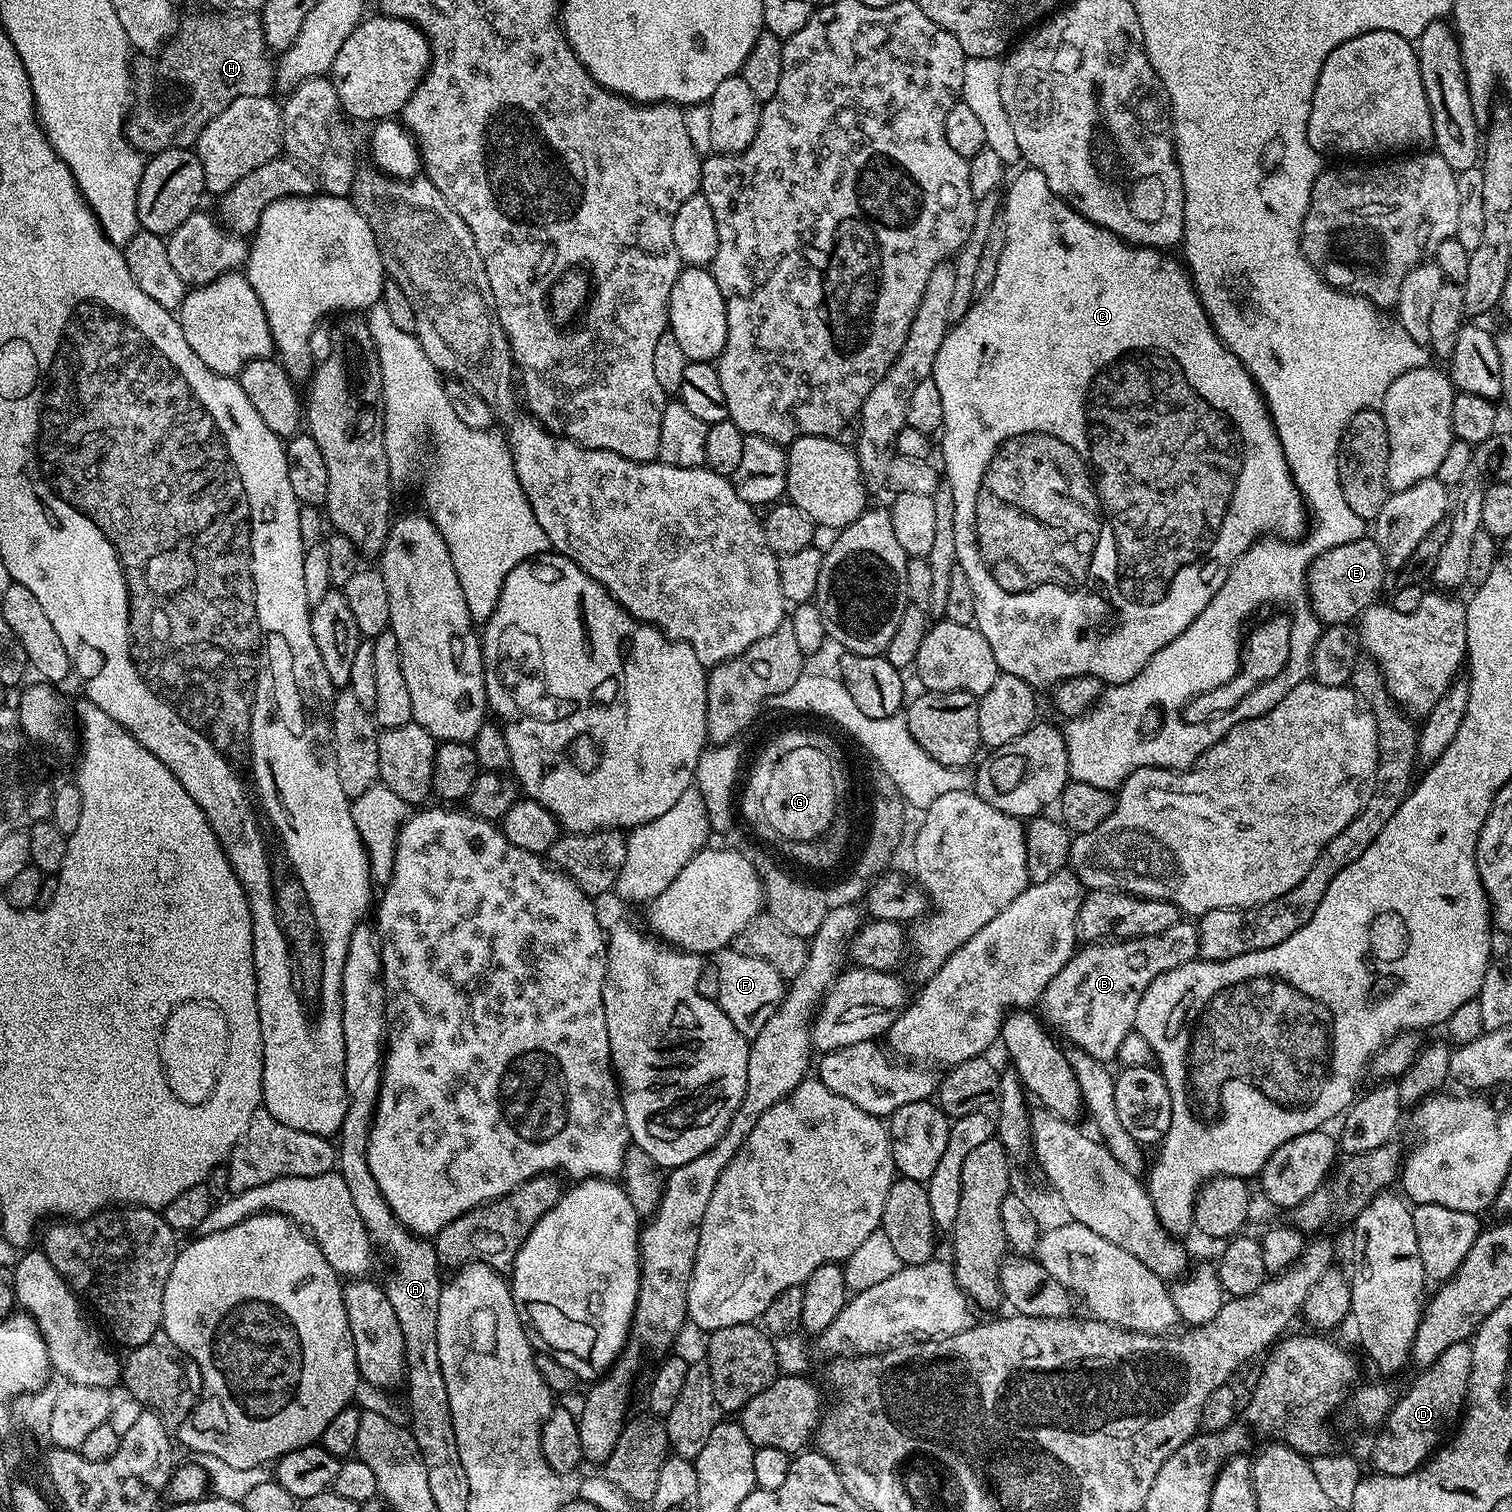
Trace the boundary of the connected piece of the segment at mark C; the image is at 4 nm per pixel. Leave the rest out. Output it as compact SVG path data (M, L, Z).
M1024 166L1024 167L1021 167L1021 168L1020 168L1020 169L1019 169L1019 171L1020 171L1020 170L1021 170L1021 172L1020 172L1020 173L1018 173L1018 174L1017 174L1017 176L1016 176L1016 177L1014 177L1014 178L1013 178L1013 180L1012 180L1012 177L1011 177L1011 180L1010 180L1010 183L1009 183L1009 184L1008 184L1008 185L1007 185L1007 188L1006 188L1006 195L1005 195L1005 196L1004 196L1004 197L1003 197L1003 200L1002 200L1002 219L1003 219L1003 222L1004 222L1004 233L1005 233L1005 234L1006 234L1006 246L1005 246L1005 247L1004 247L1004 249L1003 249L1003 250L1002 250L1002 258L1001 258L1001 259L1000 259L1000 261L999 261L999 262L998 262L998 274L994 274L994 282L993 282L993 283L992 283L992 285L991 285L991 286L990 286L990 290L989 290L989 291L988 291L988 293L987 293L987 294L986 294L986 295L984 295L984 296L982 296L982 297L979 297L979 299L977 299L977 300L976 300L976 301L975 301L975 303L973 303L973 305L972 305L972 308L971 308L971 309L970 309L970 310L969 310L969 312L967 312L967 314L965 314L965 315L964 315L964 316L963 316L963 317L962 317L962 319L960 319L960 320L957 320L957 321L955 321L955 323L953 323L953 324L952 324L952 325L951 325L951 327L949 327L949 329L948 329L948 333L946 333L946 335L944 335L944 341L943 341L943 342L942 342L942 346L941 346L941 347L940 347L940 349L939 349L939 350L938 350L938 358L937 358L937 359L936 359L936 366L935 366L935 369L934 369L934 379L935 379L935 382L936 382L936 385L937 385L937 386L938 386L938 390L939 390L939 392L941 392L941 394L942 394L942 414L943 414L943 415L944 415L944 427L943 427L943 429L942 429L942 437L943 437L943 436L944 436L944 468L943 468L943 464L942 464L942 472L943 472L943 475L944 475L944 476L945 476L945 477L946 477L946 483L948 483L948 485L949 485L949 486L950 486L950 490L954 490L954 550L955 550L955 551L956 551L956 563L957 563L957 565L958 565L958 567L959 567L959 568L961 568L961 569L962 569L962 570L966 570L966 578L970 578L970 590L974 590L974 614L975 614L975 615L976 615L976 619L975 619L975 621L974 621L974 626L975 626L975 627L976 627L976 628L977 628L977 630L979 630L979 632L980 632L980 633L981 633L981 634L982 634L982 638L986 638L986 642L990 642L990 650L994 650L994 658L995 658L995 659L996 659L996 661L997 661L997 662L998 662L998 666L999 666L999 667L1000 667L1000 671L1001 671L1001 672L1005 672L1005 673L1006 673L1006 674L1014 674L1014 678L1022 678L1022 682L1026 682L1026 683L1027 683L1027 684L1029 684L1029 686L1031 686L1031 687L1032 687L1032 688L1035 688L1035 689L1037 689L1037 690L1043 690L1043 688L1045 688L1045 690L1048 690L1048 689L1051 689L1051 688L1052 688L1052 687L1053 687L1053 686L1055 686L1055 685L1058 685L1058 684L1060 684L1060 683L1062 683L1062 681L1064 681L1064 680L1069 680L1069 679L1070 679L1070 678L1074 678L1074 677L1075 677L1075 676L1093 676L1093 677L1094 677L1094 678L1098 678L1098 679L1099 679L1099 680L1103 680L1103 681L1104 681L1104 683L1105 683L1105 685L1108 685L1108 686L1111 686L1111 685L1114 685L1114 684L1125 684L1125 682L1126 682L1126 681L1128 681L1128 680L1129 680L1129 679L1130 679L1130 678L1134 678L1134 677L1135 677L1135 676L1136 676L1136 675L1138 675L1138 674L1139 674L1139 672L1141 672L1141 671L1142 671L1142 669L1144 669L1144 667L1145 667L1145 666L1146 666L1146 662L1150 662L1150 658L1154 658L1154 654L1158 654L1158 650L1162 650L1162 646L1166 646L1166 645L1167 645L1167 644L1169 644L1169 643L1170 643L1170 642L1174 642L1174 638L1178 638L1178 634L1182 634L1182 633L1183 633L1183 632L1184 632L1184 631L1185 631L1185 630L1187 630L1187 628L1188 628L1188 627L1189 627L1189 626L1190 626L1190 622L1194 622L1194 618L1198 618L1198 614L1202 614L1202 610L1206 610L1206 606L1207 606L1207 604L1208 604L1208 603L1209 603L1209 602L1210 602L1210 600L1211 600L1211 599L1212 599L1212 598L1214 598L1214 594L1217 594L1217 592L1218 592L1218 590L1219 590L1219 589L1220 589L1220 587L1221 587L1221 586L1222 586L1222 582L1226 582L1226 578L1227 578L1227 577L1228 577L1228 575L1229 575L1229 574L1230 574L1230 570L1231 570L1231 569L1232 569L1232 568L1233 568L1233 566L1235 566L1235 564L1236 564L1236 560L1237 560L1237 559L1238 559L1238 558L1239 558L1239 556L1241 556L1241 554L1242 554L1242 553L1243 553L1243 552L1244 552L1244 551L1245 551L1245 550L1247 550L1247 549L1248 549L1248 548L1250 548L1250 547L1252 547L1252 545L1253 545L1253 544L1255 544L1255 543L1257 543L1257 541L1259 541L1259 540L1260 540L1260 539L1261 539L1261 538L1264 538L1264 537L1267 537L1267 536L1268 536L1268 535L1269 535L1269 534L1271 534L1271 535L1272 535L1272 536L1273 536L1273 537L1276 537L1276 538L1279 538L1279 539L1281 539L1281 540L1283 540L1283 541L1285 541L1285 542L1296 542L1296 541L1299 541L1299 540L1300 540L1300 539L1301 539L1301 537L1303 537L1303 536L1304 536L1304 535L1305 535L1305 532L1306 532L1306 529L1307 529L1307 528L1308 528L1308 527L1309 527L1309 524L1310 524L1310 513L1309 513L1309 511L1308 511L1308 509L1307 509L1307 507L1306 507L1306 505L1305 505L1305 503L1304 503L1304 497L1303 497L1303 496L1301 496L1301 494L1300 494L1300 488L1299 488L1299 487L1298 487L1298 485L1296 485L1296 483L1295 483L1295 482L1294 482L1294 478L1293 478L1293 477L1292 477L1292 471L1291 471L1291 470L1290 470L1290 466L1289 466L1289 465L1288 465L1288 463L1287 463L1287 462L1286 462L1286 458L1285 458L1285 457L1284 457L1284 451L1283 451L1283 450L1282 450L1282 442L1281 442L1281 441L1280 441L1280 439L1279 439L1279 438L1278 438L1278 434L1277 434L1277 433L1276 433L1276 427L1275 427L1275 426L1274 426L1274 422L1273 422L1273 421L1272 421L1272 415L1270 415L1270 414L1269 414L1269 413L1268 413L1268 407L1267 407L1267 406L1266 406L1266 402L1265 402L1265 401L1264 401L1264 395L1263 395L1263 394L1261 394L1261 393L1260 393L1260 387L1258 387L1258 386L1257 386L1257 384L1256 384L1256 383L1255 383L1255 382L1254 382L1254 378L1253 378L1253 377L1252 377L1252 375L1250 375L1250 373L1249 373L1249 372L1248 372L1248 371L1247 371L1247 370L1246 370L1246 366L1242 366L1242 362L1241 362L1241 361L1240 361L1240 359L1238 359L1238 358L1237 358L1237 356L1235 356L1235 355L1234 355L1234 354L1233 354L1233 352L1232 352L1232 351L1230 351L1230 350L1229 350L1229 349L1228 349L1228 348L1225 348L1225 346L1224 346L1224 344L1223 344L1223 343L1222 343L1222 342L1221 342L1221 341L1220 341L1220 336L1219 336L1219 334L1218 334L1218 333L1216 333L1216 330L1215 330L1215 326L1214 326L1214 325L1212 325L1212 322L1211 322L1211 319L1210 319L1210 317L1208 317L1208 314L1207 314L1207 312L1206 312L1206 310L1205 310L1205 309L1204 309L1204 306L1203 306L1203 304L1202 304L1202 302L1201 302L1201 301L1200 301L1200 298L1199 298L1199 294L1197 294L1197 293L1196 293L1196 287L1195 287L1195 285L1194 285L1194 284L1193 284L1193 280L1192 280L1192 278L1191 278L1191 275L1190 275L1190 273L1189 273L1189 271L1188 271L1188 269L1187 269L1187 267L1185 267L1185 265L1184 265L1184 264L1183 264L1183 263L1181 263L1181 261L1180 261L1180 260L1179 260L1179 259L1177 259L1177 257L1176 257L1176 260L1177 260L1177 261L1176 261L1176 260L1175 260L1175 258L1174 258L1174 257L1172 257L1172 254L1169 254L1169 253L1168 253L1168 252L1167 252L1167 251L1164 251L1164 250L1161 250L1161 249L1158 249L1158 248L1142 248L1142 247L1140 247L1140 245L1139 245L1139 244L1129 244L1129 243L1128 243L1128 241L1126 241L1126 240L1123 240L1123 238L1121 238L1121 236L1116 236L1116 235L1114 235L1114 234L1113 234L1113 233L1112 233L1112 232L1111 232L1111 231L1110 231L1110 230L1106 230L1106 229L1105 229L1105 228L1103 228L1103 227L1102 227L1102 226L1098 226L1098 225L1097 225L1097 224L1095 224L1095 223L1094 223L1094 222L1090 222L1090 221L1089 221L1089 220L1086 220L1086 219L1085 219L1085 218L1084 218L1084 216L1083 216L1083 215L1082 215L1082 214L1078 214L1078 213L1077 213L1077 212L1075 212L1075 210L1073 210L1073 209L1072 209L1072 207L1070 207L1070 206L1069 206L1069 205L1068 205L1068 204L1067 204L1067 203L1066 203L1066 201L1065 201L1065 200L1063 200L1063 199L1062 199L1062 197L1060 197L1060 196L1055 196L1055 194L1053 194L1053 193L1052 193L1052 191L1051 191L1051 190L1050 190L1050 182L1046 182L1046 178L1045 178L1045 177L1044 177L1044 175L1042 175L1042 174L1041 174L1041 173L1040 173L1040 172L1039 172L1039 171L1038 171L1038 169L1037 169L1037 168L1030 168L1030 167L1027 167L1027 166Z

